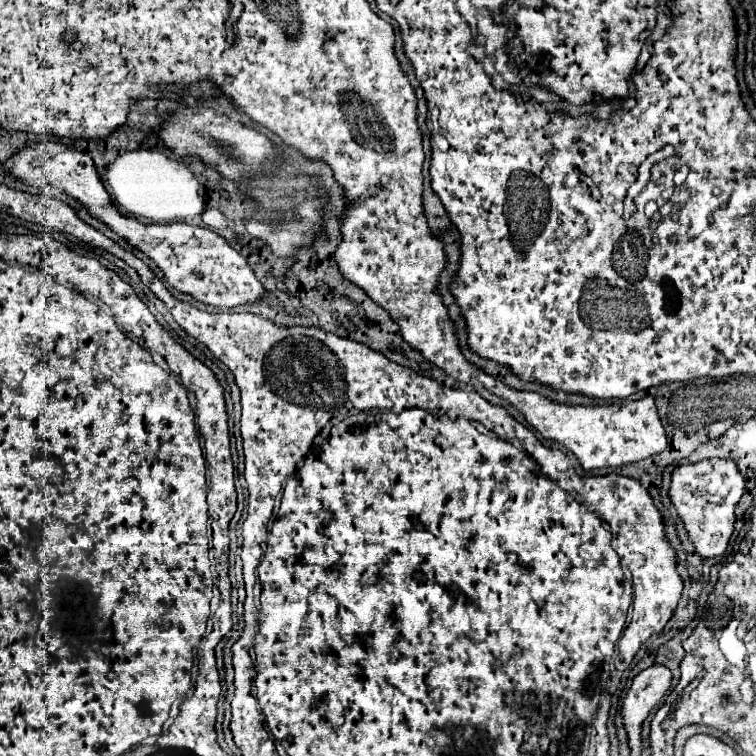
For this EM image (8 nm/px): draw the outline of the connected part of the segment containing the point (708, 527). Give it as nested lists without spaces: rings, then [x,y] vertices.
[[[710,458],[696,464],[682,464],[672,472],[670,500],[684,520],[690,540],[702,558],[722,556],[728,548],[736,522],[736,506],[744,496],[744,478],[732,460]]]

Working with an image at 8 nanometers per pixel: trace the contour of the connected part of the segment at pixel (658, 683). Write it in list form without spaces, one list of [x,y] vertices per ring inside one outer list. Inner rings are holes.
[[[654,664],[642,670],[632,680],[632,686],[622,704],[622,716],[630,738],[630,750],[632,750],[632,734],[642,734],[642,724],[646,716],[654,710],[654,706],[666,694],[670,684],[672,684],[672,672],[662,664]]]

